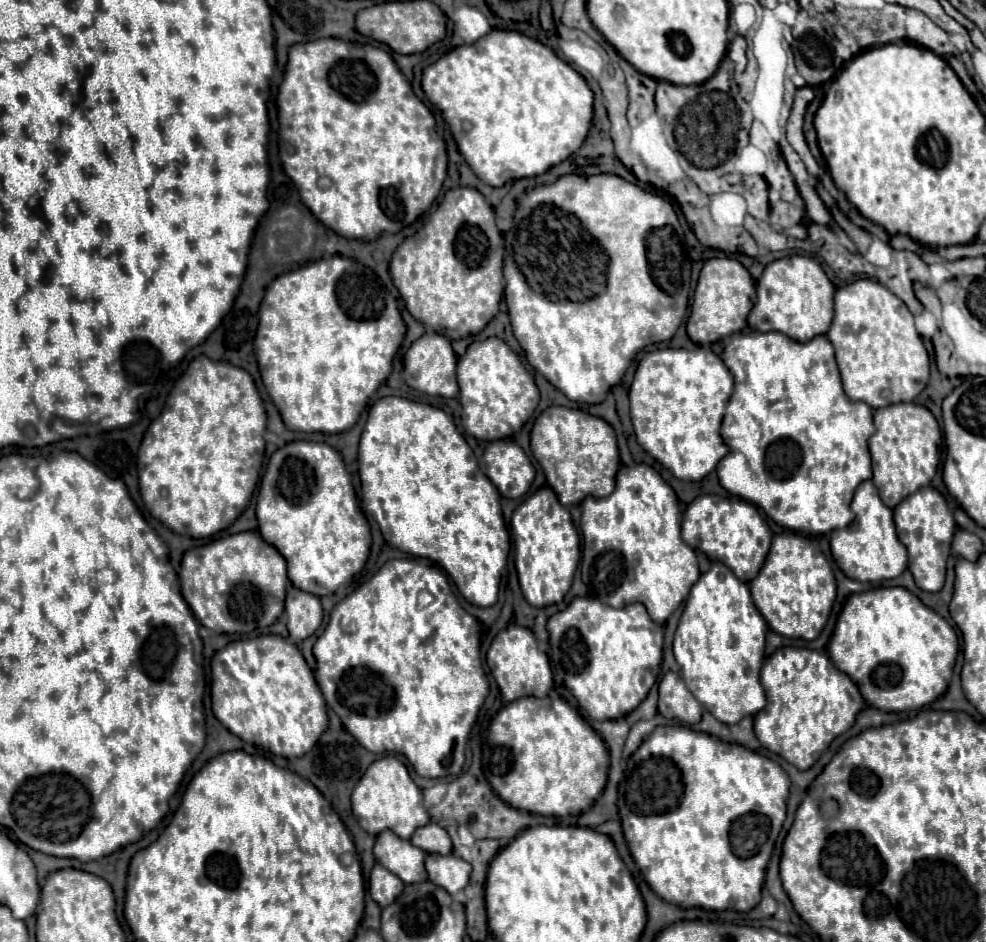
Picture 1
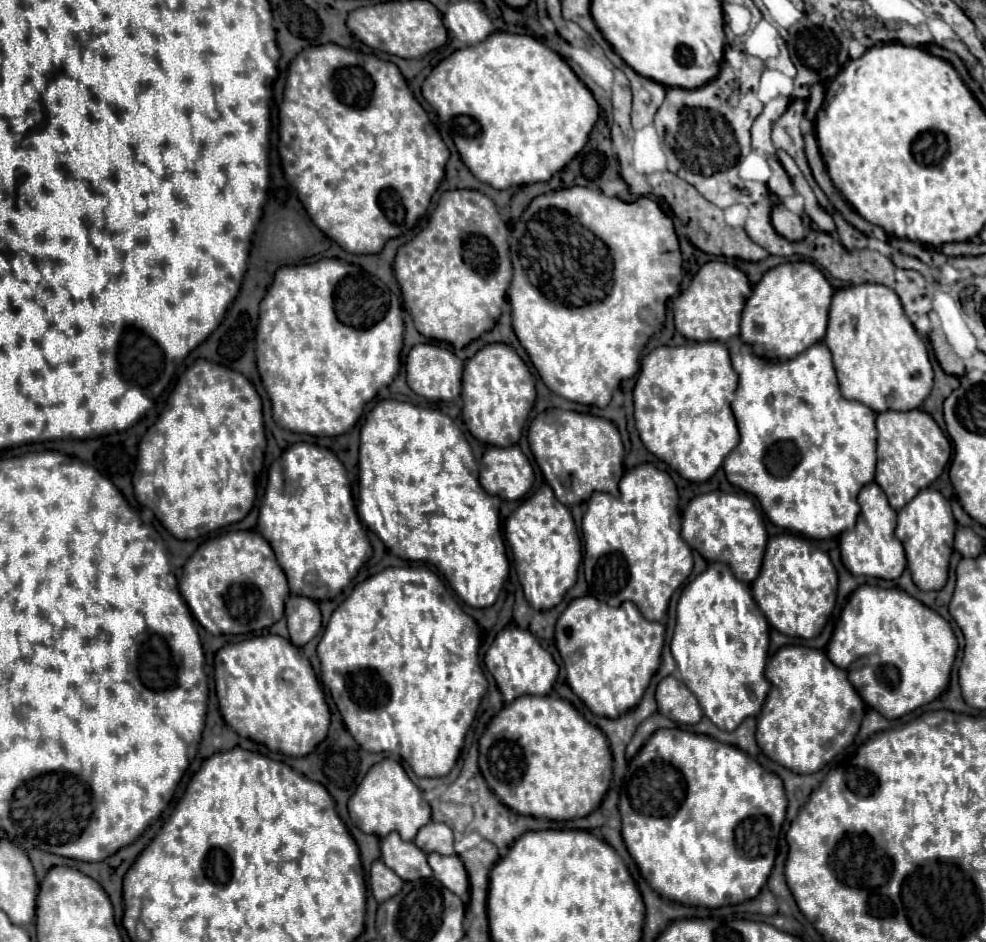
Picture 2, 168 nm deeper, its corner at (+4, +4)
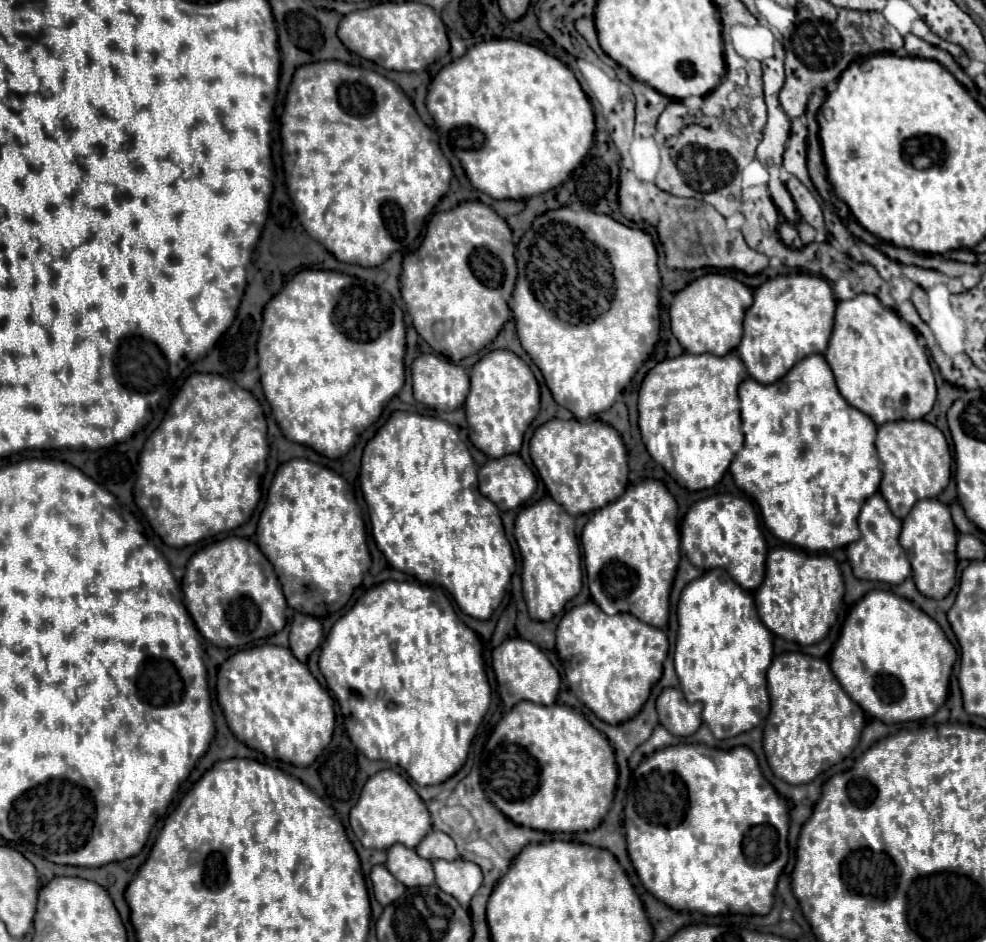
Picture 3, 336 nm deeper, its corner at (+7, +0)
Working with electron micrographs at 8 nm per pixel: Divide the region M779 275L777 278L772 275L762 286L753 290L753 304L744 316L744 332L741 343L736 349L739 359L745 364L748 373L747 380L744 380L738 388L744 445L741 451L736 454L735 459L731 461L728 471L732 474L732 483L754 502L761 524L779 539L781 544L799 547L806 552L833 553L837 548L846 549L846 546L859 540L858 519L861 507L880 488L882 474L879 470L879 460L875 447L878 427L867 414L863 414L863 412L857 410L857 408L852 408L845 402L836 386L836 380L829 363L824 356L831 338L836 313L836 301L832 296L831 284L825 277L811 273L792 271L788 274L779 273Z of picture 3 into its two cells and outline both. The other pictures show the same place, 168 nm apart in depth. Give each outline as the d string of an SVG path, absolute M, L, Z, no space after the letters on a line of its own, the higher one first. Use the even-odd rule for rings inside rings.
M799 271L779 275L777 278L772 275L762 286L753 290L754 301L744 316L744 332L736 349L739 359L747 368L748 377L764 385L782 380L803 358L812 354L824 355L835 322L836 301L832 296L832 286L825 277Z
M812 354L803 358L803 360L800 360L799 363L793 366L791 371L782 380L778 380L778 382L774 382L773 384L759 384L753 378L747 377L747 380L744 380L739 385L738 396L740 400L744 445L741 451L736 454L735 459L731 461L728 471L732 474L732 483L742 490L747 495L747 498L754 502L761 519L761 524L779 539L781 544L799 547L802 550L806 550L806 552L812 553L833 553L837 548L846 549L846 546L859 540L860 530L858 519L861 507L863 507L868 498L871 498L873 494L878 492L882 479L881 470L879 470L878 465L877 449L875 447L878 427L875 421L871 420L867 414L863 414L857 408L852 408L842 398L825 356Z

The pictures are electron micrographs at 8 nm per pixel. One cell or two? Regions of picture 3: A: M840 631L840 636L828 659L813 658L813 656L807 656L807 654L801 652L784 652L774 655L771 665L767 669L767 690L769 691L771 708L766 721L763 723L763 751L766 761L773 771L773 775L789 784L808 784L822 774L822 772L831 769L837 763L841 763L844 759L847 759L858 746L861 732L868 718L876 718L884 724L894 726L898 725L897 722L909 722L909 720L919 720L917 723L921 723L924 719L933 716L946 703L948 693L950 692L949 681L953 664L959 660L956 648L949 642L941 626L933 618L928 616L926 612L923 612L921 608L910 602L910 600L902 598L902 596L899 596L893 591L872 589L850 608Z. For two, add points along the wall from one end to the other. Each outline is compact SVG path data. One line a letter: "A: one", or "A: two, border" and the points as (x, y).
A: two, border (829, 658), (828, 664), (833, 676), (842, 689), (865, 713), (867, 718)

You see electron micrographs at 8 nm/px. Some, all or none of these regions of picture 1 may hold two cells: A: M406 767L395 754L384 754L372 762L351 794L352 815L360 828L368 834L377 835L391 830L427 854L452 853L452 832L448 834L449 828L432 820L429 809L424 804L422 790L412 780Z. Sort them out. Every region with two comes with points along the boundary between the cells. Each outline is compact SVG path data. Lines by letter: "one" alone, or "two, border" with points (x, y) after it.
A: two, border (431, 819), (428, 823), (418, 827), (410, 836), (410, 839)

